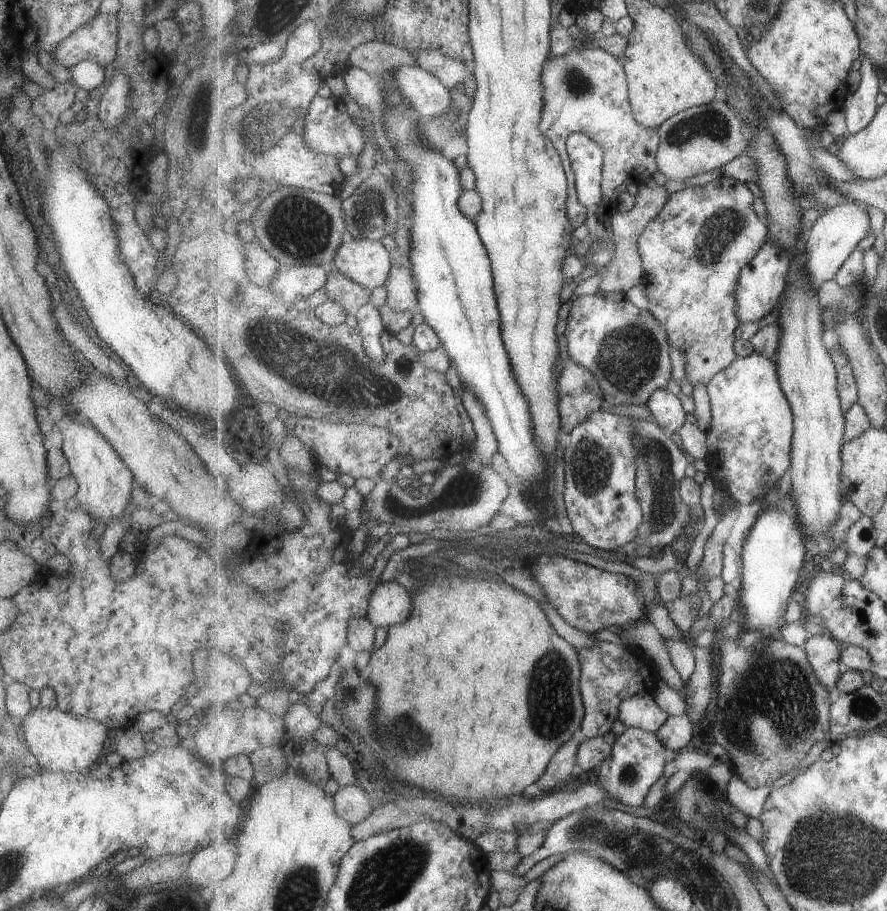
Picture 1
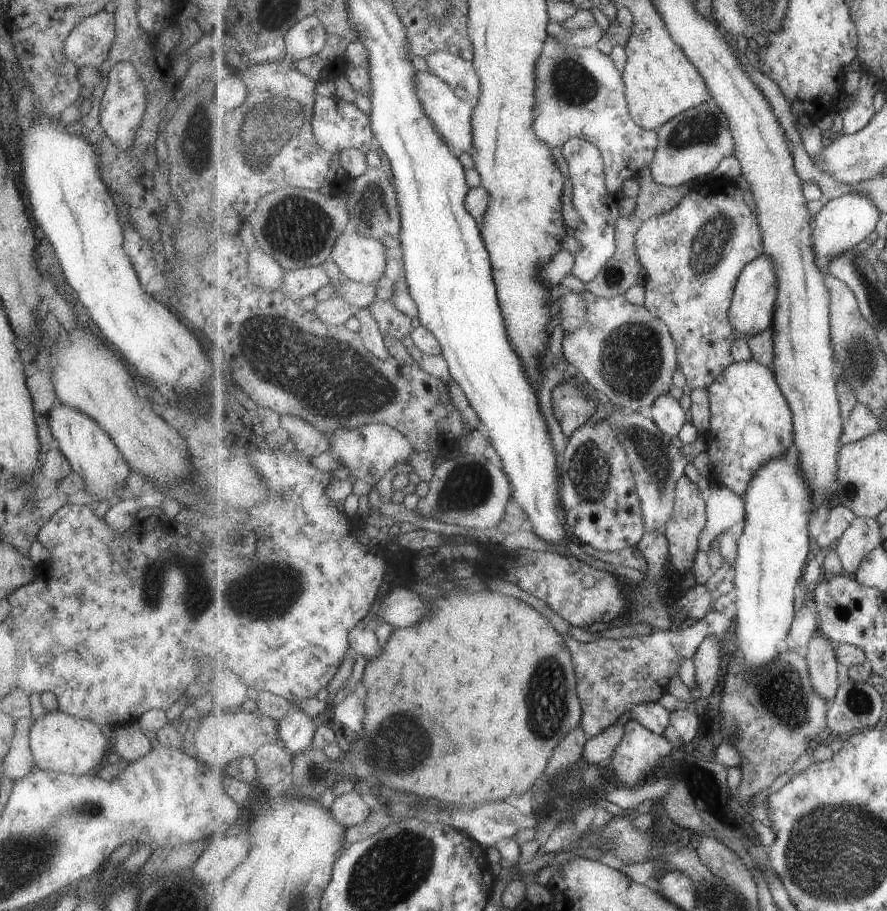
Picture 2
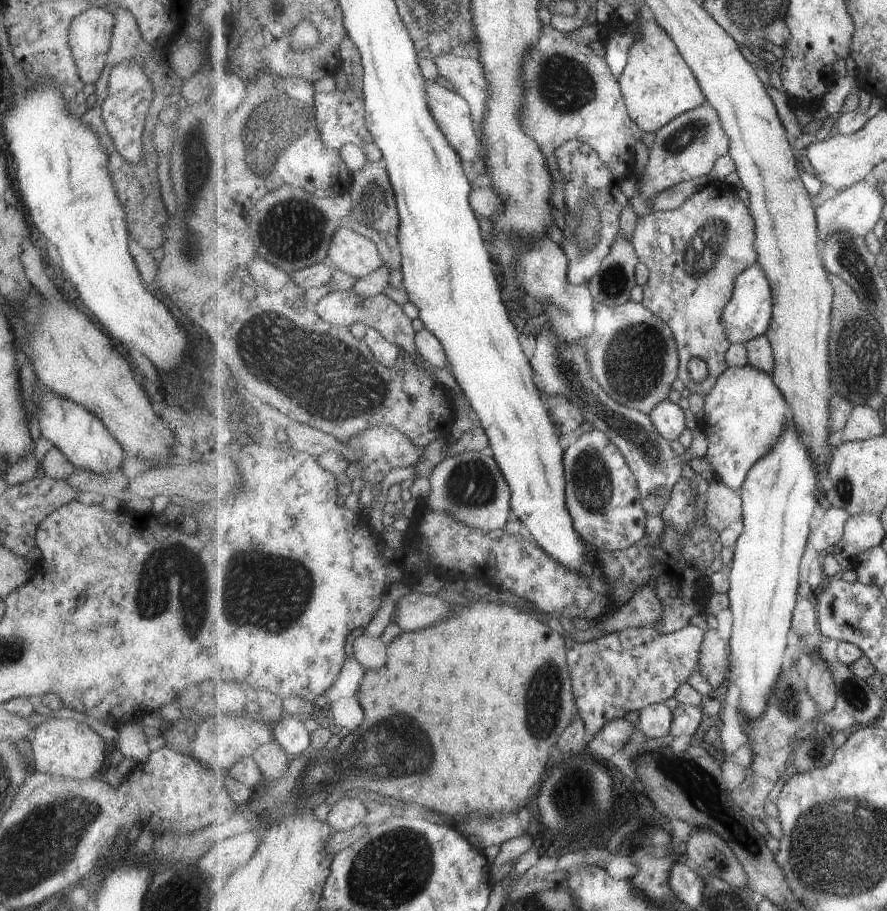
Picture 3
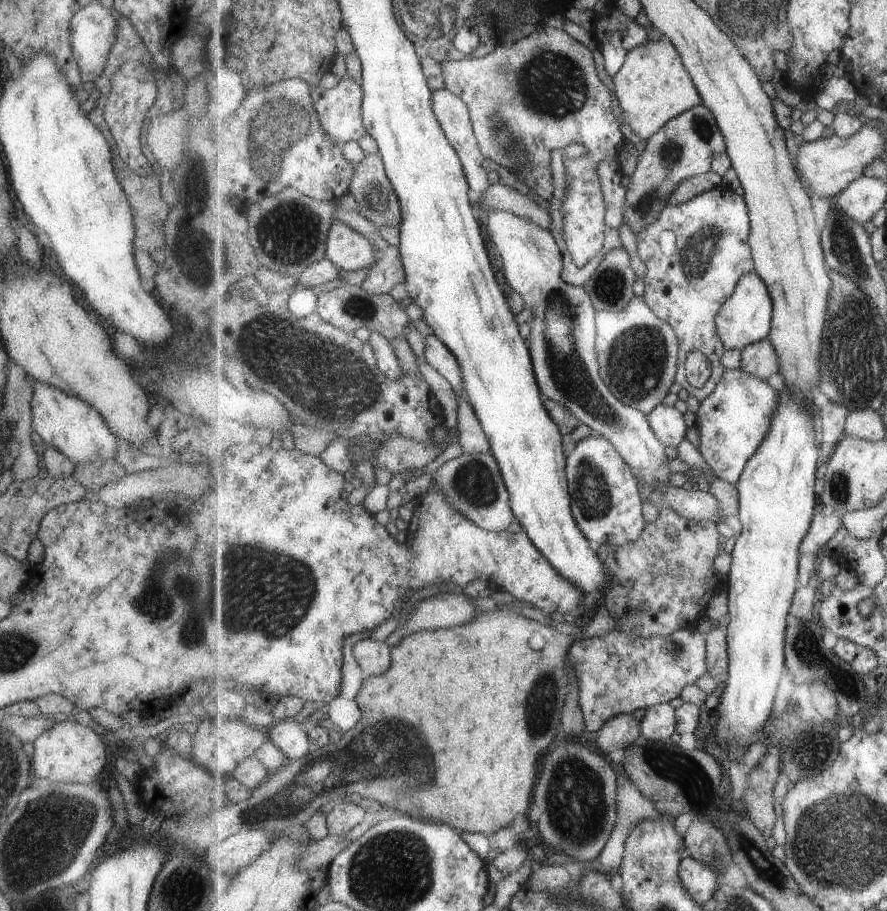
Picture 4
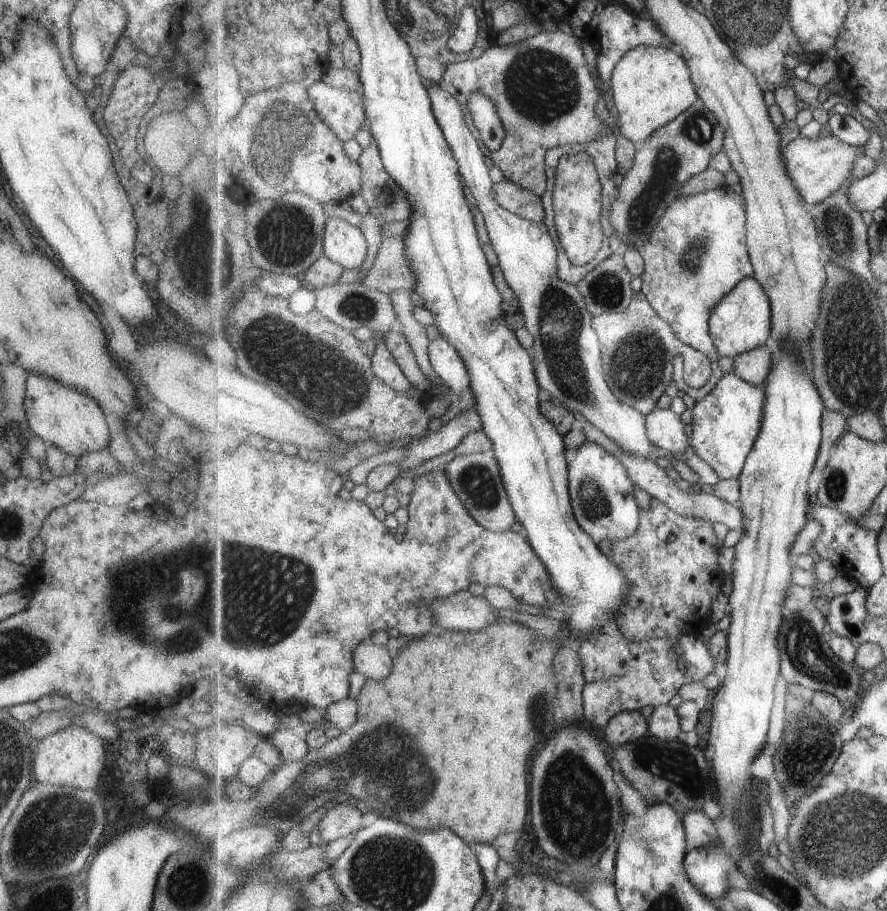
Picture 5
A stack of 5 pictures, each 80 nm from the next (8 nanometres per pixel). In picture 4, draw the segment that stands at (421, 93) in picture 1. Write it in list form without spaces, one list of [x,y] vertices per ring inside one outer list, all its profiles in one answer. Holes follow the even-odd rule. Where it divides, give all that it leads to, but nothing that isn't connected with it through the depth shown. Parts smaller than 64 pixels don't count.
[[[438,89],[433,92],[433,106],[437,110],[437,118],[444,128],[447,138],[456,147],[460,154],[466,177],[470,184],[470,190],[474,197],[484,198],[486,190],[492,185],[489,182],[489,171],[483,168],[483,156],[480,149],[478,138],[476,137],[472,118],[470,117],[470,108],[463,102],[463,99],[447,89]]]

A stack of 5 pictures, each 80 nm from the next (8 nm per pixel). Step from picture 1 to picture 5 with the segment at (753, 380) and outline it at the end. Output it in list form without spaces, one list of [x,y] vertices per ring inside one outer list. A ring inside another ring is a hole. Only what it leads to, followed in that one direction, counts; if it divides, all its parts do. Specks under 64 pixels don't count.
[[[735,371],[724,373],[719,385],[704,399],[698,401],[692,412],[693,434],[690,438],[691,447],[695,447],[697,454],[704,458],[720,476],[721,479],[737,478],[742,473],[749,454],[756,445],[764,426],[764,410],[766,409],[767,386],[759,386],[741,378]]]

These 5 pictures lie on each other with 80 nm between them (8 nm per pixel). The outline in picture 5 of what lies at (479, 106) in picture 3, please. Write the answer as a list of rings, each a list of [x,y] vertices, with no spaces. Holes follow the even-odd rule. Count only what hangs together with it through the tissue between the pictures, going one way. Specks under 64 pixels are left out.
[[[543,28],[540,33],[516,43],[508,45],[491,43],[486,51],[476,59],[447,64],[447,70],[438,85],[441,90],[453,93],[457,102],[463,106],[469,128],[479,139],[481,150],[492,160],[493,164],[505,174],[506,178],[542,197],[548,189],[546,157],[549,150],[566,144],[590,143],[611,130],[609,124],[601,120],[595,112],[595,106],[601,94],[591,74],[592,60],[592,54],[581,48],[581,43],[577,38],[568,36],[565,32],[549,31]],[[477,88],[494,100],[506,130],[503,144],[496,151],[492,151],[480,140],[480,130],[477,128],[470,108],[467,107],[470,94]]]

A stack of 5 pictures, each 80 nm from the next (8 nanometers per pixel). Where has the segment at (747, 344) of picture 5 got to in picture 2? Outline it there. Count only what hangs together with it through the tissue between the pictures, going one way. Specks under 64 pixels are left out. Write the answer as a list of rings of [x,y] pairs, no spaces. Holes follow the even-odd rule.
[[[764,252],[760,257],[752,260],[741,273],[728,312],[729,320],[738,330],[738,336],[751,338],[773,326],[778,295],[777,270],[778,266],[774,258]]]

